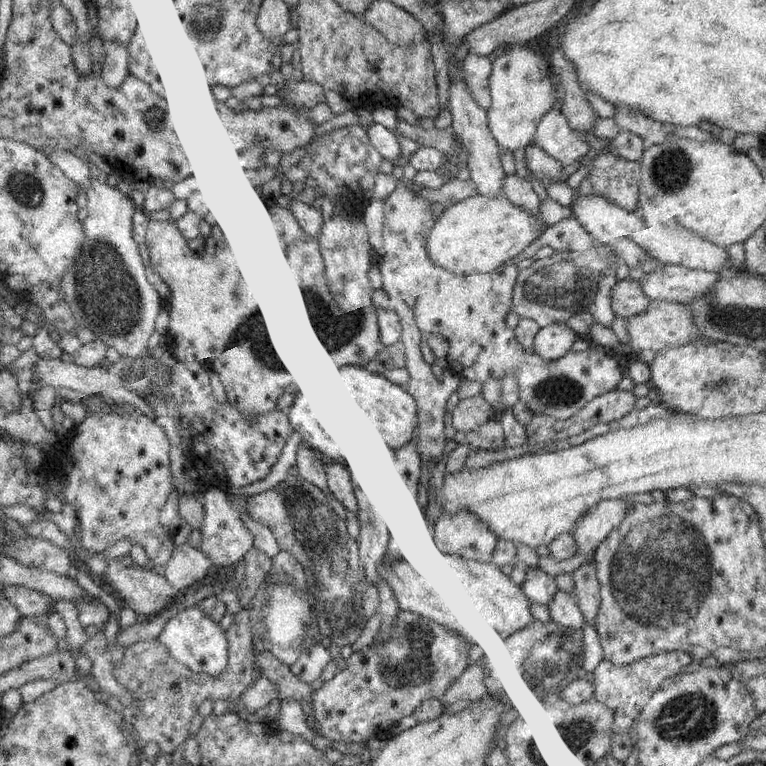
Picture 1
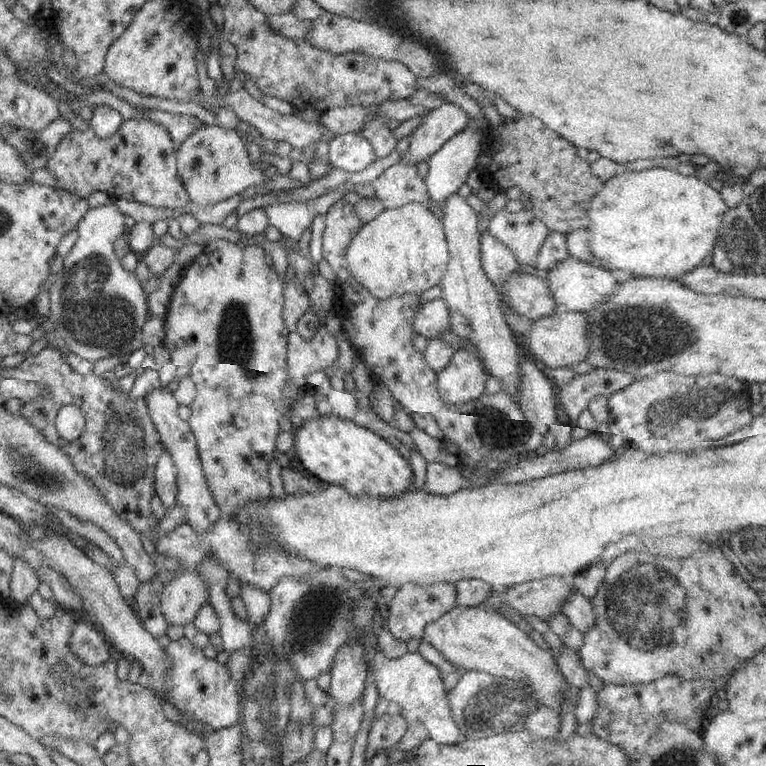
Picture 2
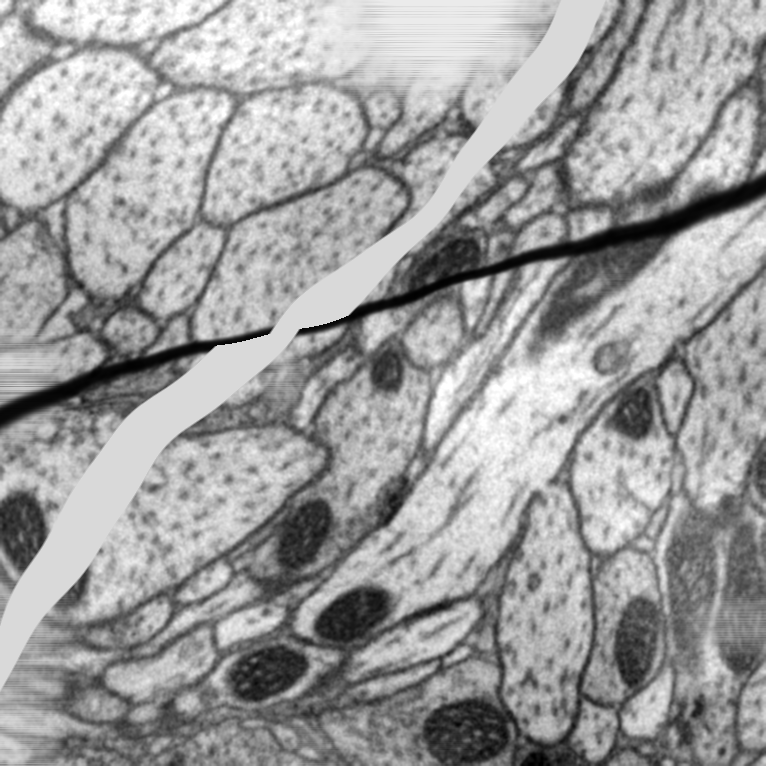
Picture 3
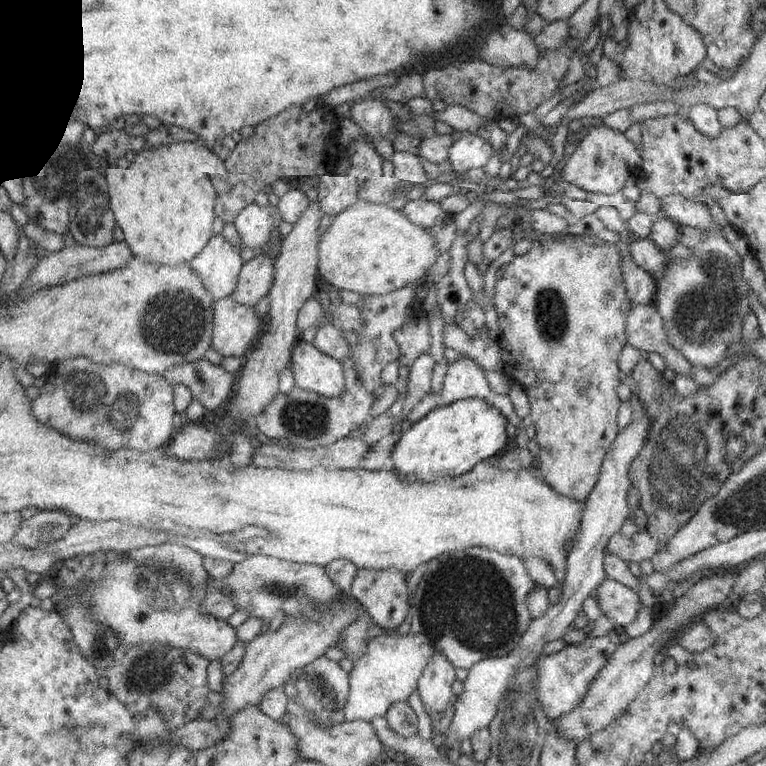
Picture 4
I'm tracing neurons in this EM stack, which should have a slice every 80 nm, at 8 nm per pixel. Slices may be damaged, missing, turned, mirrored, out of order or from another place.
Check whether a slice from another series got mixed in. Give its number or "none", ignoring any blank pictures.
3

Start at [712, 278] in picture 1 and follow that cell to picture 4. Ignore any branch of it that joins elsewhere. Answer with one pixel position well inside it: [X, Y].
[219, 266]

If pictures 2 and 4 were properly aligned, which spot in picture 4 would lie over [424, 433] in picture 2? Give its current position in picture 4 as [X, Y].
[381, 414]

